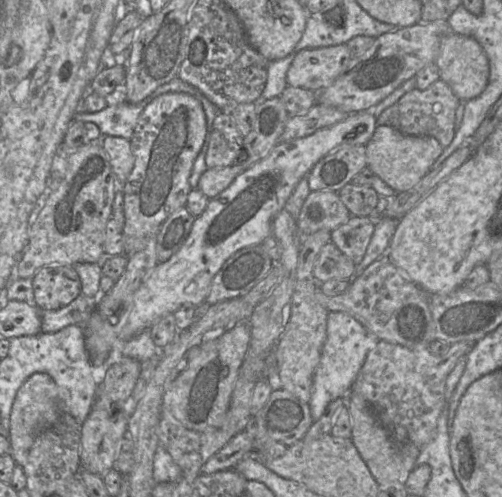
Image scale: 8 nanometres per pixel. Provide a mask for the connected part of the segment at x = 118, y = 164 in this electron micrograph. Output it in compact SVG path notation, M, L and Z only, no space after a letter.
M109 135L102 137L101 145L107 152L110 165L118 182L123 185L130 175L135 162L130 140Z

